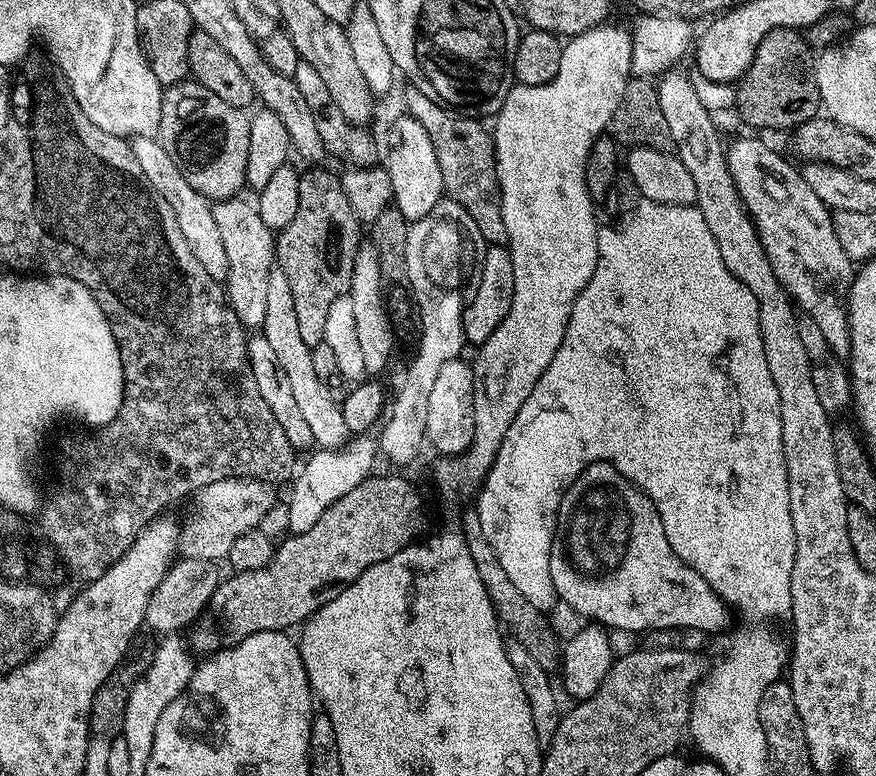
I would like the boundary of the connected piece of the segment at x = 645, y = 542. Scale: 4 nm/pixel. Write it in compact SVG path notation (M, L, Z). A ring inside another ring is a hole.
M603 462L591 464L589 468L582 470L582 474L578 474L578 478L574 478L571 486L564 491L564 497L556 515L556 539L553 540L550 550L550 578L554 582L554 590L561 605L569 604L578 615L585 616L585 621L595 622L608 630L617 628L620 632L656 632L659 628L693 628L696 632L722 631L723 633L729 627L729 605L725 604L724 599L710 587L706 578L702 578L690 566L686 566L686 562L682 562L682 558L678 558L678 554L670 550L668 532L662 530L660 509L654 506L654 502L637 484L631 484L627 476L624 476L613 464Z

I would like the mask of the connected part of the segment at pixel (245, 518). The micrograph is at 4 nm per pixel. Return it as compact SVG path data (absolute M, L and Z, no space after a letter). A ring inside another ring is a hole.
M235 476L199 488L194 493L188 517L180 524L179 555L213 562L223 561L228 555L230 545L234 543L234 538L242 538L242 534L259 529L266 510L270 510L278 502L276 492L273 485L249 476Z

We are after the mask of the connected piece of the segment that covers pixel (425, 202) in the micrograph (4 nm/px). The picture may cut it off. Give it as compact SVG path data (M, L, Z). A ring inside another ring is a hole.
M401 114L388 132L388 161L386 167L392 183L394 207L408 221L422 218L445 195L442 170L438 170L438 154L430 142L430 134L412 116Z

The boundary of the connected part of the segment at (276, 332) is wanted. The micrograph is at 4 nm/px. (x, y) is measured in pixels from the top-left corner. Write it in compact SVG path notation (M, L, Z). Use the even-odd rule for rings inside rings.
M279 266L273 267L270 286L266 286L266 314L262 334L266 342L270 342L278 363L282 365L282 371L290 378L294 399L307 424L310 425L313 441L321 449L339 448L347 443L350 433L346 426L346 418L342 418L337 397L320 381L318 374L314 374L312 349L306 346L306 342L302 342L302 336L298 331L298 318L294 314L294 294L290 291L290 282L286 282L286 274L282 274Z

